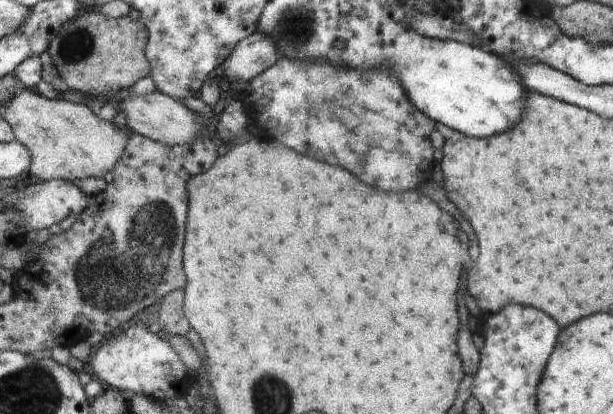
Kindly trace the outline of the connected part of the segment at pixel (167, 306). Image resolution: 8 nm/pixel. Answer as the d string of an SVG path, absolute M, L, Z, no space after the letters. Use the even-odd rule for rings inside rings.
M174 290L170 296L167 295L163 299L162 308L159 309L156 317L164 335L186 336L190 340L190 344L196 348L196 352L200 356L204 356L204 348L202 348L200 336L190 328L188 320L184 318L182 298L184 298L184 290Z

